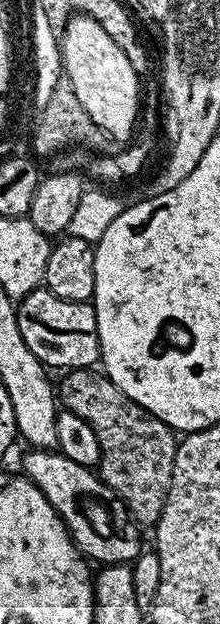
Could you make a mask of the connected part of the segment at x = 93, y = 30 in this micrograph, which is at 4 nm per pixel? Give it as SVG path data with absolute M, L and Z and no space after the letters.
M71 16L64 25L64 31L66 33L61 33L60 45L64 76L67 81L70 79L68 87L75 92L89 118L100 130L116 141L129 141L135 135L140 119L140 76L132 68L132 63L128 62L128 55L90 16Z

